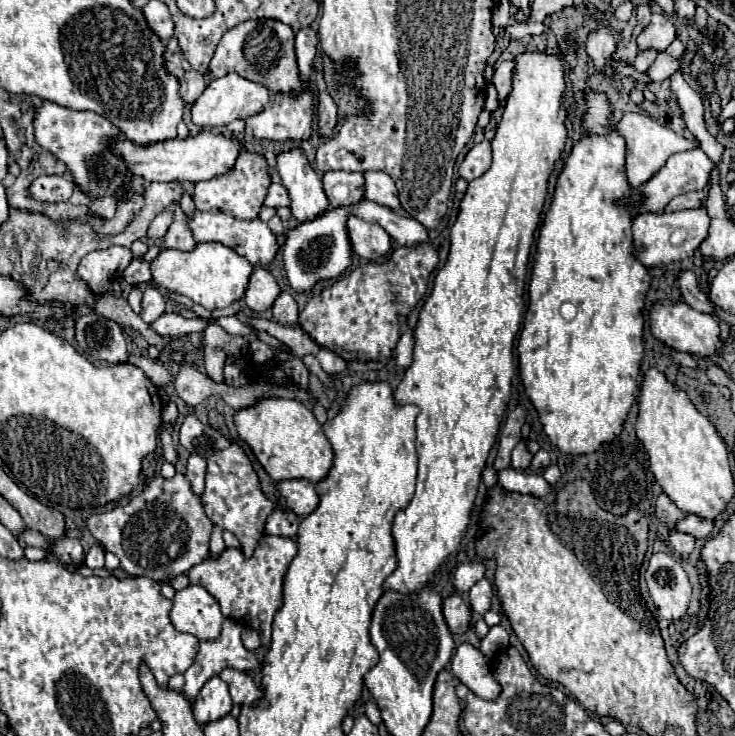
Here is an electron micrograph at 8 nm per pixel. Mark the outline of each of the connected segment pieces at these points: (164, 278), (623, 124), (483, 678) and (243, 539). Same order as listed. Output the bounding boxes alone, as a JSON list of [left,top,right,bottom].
[[151,242,253,310],[615,112,697,188],[451,642,501,700],[201,444,275,558]]

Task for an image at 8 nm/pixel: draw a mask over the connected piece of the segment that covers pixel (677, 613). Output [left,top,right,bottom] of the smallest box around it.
[645,552,691,622]

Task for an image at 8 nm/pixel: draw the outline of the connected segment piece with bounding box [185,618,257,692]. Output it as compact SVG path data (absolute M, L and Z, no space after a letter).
M227 618L221 636L215 642L199 644L197 658L185 672L185 690L197 692L209 676L215 676L225 668L253 670L255 666L255 654L249 652L241 642L241 624L233 618Z

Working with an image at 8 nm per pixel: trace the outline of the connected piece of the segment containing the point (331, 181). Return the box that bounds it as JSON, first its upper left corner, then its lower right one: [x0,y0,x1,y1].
[323,170,365,208]

